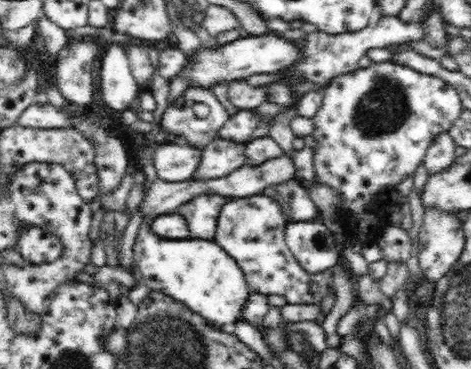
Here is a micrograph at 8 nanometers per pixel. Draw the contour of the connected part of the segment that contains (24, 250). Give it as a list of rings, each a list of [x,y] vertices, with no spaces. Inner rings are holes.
[[[41,228],[28,229],[20,239],[18,252],[26,262],[40,264],[56,260],[61,253],[61,242]]]

